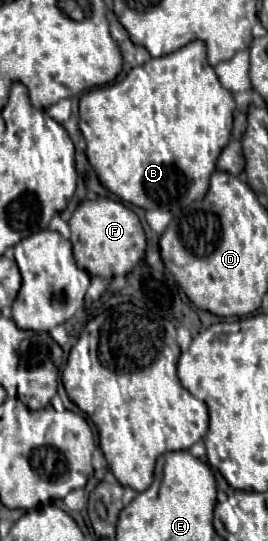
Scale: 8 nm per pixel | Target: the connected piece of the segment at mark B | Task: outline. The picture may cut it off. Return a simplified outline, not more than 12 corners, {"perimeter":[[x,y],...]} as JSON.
{"perimeter":[[206,45],[80,99],[100,183],[188,207],[230,141]]}

